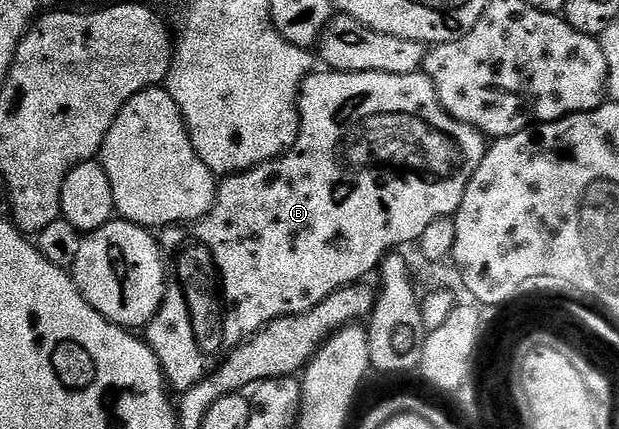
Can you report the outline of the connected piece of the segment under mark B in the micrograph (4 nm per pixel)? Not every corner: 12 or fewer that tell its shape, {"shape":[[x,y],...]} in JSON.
{"shape":[[424,72],[318,73],[292,148],[167,226],[187,390],[464,200]]}

